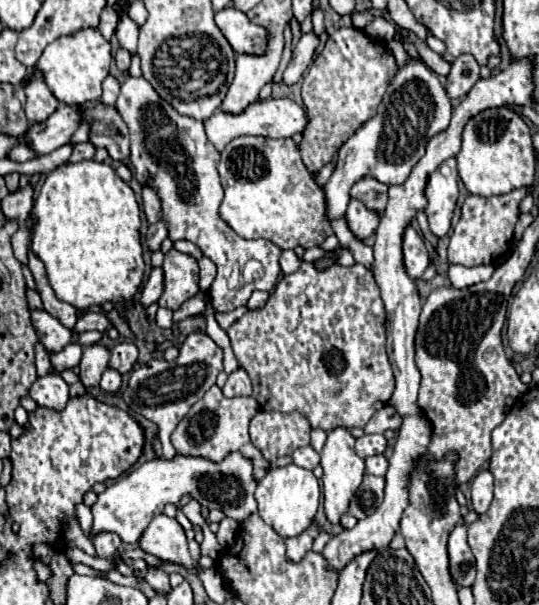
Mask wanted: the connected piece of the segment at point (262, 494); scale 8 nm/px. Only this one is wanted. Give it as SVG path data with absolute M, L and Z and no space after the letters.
M289 464L285 468L271 468L265 478L259 480L255 500L259 504L259 516L265 524L269 524L281 538L299 536L313 522L317 506L319 506L319 482L311 470Z

